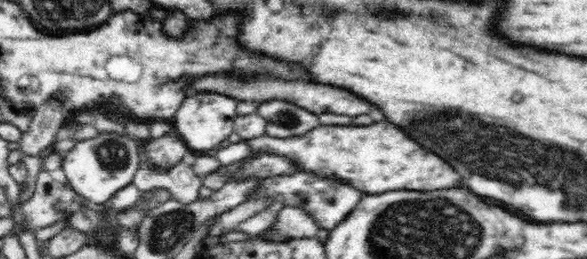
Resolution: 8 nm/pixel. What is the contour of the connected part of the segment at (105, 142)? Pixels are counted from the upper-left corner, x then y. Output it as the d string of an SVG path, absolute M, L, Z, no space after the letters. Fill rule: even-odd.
M104 132L102 137L96 135L96 139L86 139L78 141L76 147L72 146L72 151L63 148L62 152L62 169L68 178L68 184L73 192L90 203L102 205L108 199L133 184L134 175L140 167L139 145L134 139L128 137L118 137L110 135L110 132Z

